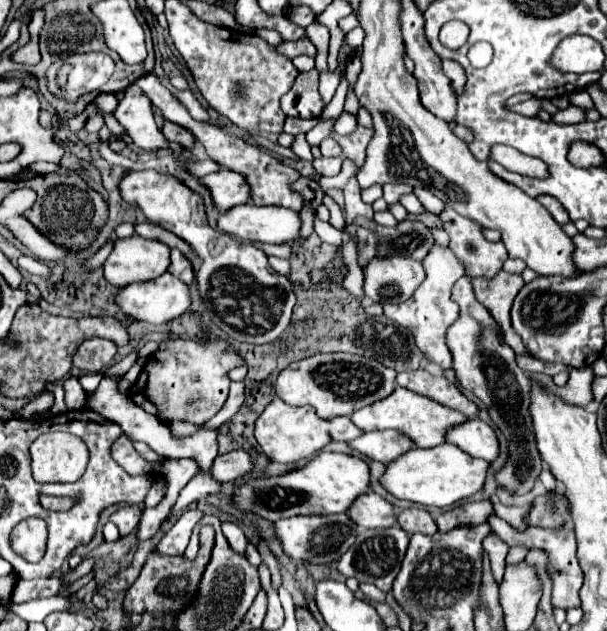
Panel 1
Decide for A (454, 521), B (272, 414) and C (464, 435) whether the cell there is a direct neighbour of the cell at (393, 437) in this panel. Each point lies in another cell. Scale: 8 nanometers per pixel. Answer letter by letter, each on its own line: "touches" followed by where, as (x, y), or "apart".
A: apart
B: touches (356, 437)
C: apart

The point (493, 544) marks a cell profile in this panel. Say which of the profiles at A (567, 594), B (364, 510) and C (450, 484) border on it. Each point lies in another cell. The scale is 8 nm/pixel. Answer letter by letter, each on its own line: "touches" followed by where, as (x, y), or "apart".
A: touches (500, 538)
B: apart
C: apart

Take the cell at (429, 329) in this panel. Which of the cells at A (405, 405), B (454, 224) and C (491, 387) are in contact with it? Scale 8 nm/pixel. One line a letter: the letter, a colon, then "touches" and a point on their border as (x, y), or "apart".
A: apart
B: touches (458, 260)
C: touches (454, 321)

